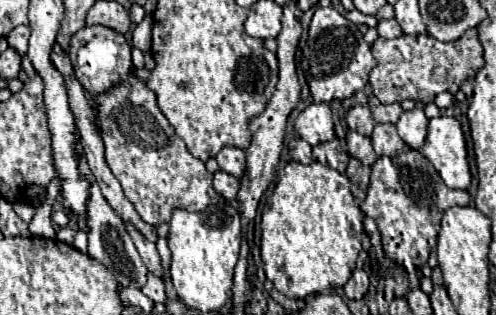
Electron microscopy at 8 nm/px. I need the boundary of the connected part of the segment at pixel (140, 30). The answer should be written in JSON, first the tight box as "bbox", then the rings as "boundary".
{"bbox":[133,16,151,52],"boundary":[[[145,16],[141,24],[133,30],[133,46],[137,46],[141,52],[147,52],[151,48],[151,16]]]}

